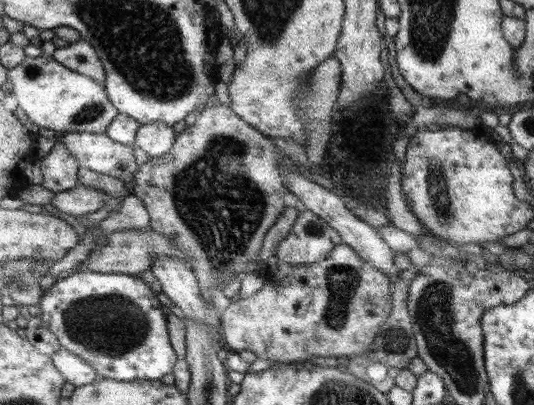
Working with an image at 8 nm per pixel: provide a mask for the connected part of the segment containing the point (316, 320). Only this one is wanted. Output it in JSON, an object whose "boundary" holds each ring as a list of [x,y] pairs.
{"boundary":[[[341,244],[334,247],[329,255],[329,258],[323,259],[321,262],[311,263],[311,265],[291,265],[287,261],[278,258],[277,271],[271,271],[265,275],[265,281],[262,288],[253,296],[241,299],[235,303],[231,303],[222,317],[222,336],[229,351],[241,352],[252,351],[256,357],[261,359],[268,359],[269,361],[279,362],[282,366],[301,364],[305,361],[311,362],[315,357],[347,357],[353,355],[364,355],[370,353],[372,347],[375,345],[375,338],[379,334],[379,330],[383,328],[383,324],[389,320],[392,309],[394,307],[394,285],[387,274],[381,272],[375,266],[371,266],[365,262],[361,255],[357,254],[357,250],[353,249],[350,245]]]}

